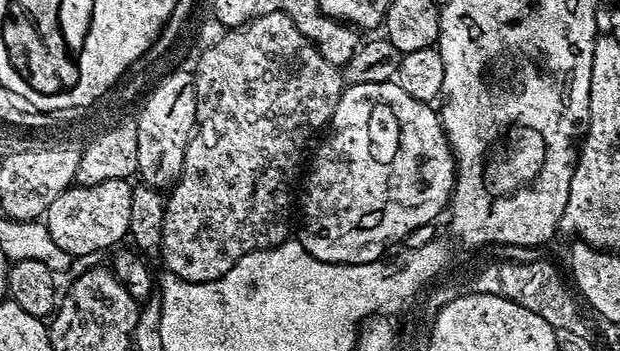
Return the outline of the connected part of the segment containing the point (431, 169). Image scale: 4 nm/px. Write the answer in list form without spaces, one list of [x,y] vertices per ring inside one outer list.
[[[393,80],[381,81],[381,82],[363,82],[361,85],[348,85],[345,91],[342,92],[341,97],[339,98],[339,106],[335,106],[335,114],[333,115],[331,123],[328,125],[327,133],[329,132],[329,137],[322,142],[321,145],[317,148],[317,153],[313,156],[313,165],[308,165],[307,175],[304,177],[305,180],[305,201],[301,204],[301,212],[305,215],[305,225],[301,228],[301,233],[299,233],[299,239],[301,245],[304,246],[308,252],[313,255],[315,258],[319,258],[323,262],[331,262],[332,264],[362,264],[363,262],[371,262],[372,260],[382,259],[386,255],[385,247],[388,244],[393,244],[396,240],[401,240],[404,238],[408,232],[413,232],[416,228],[421,228],[424,224],[429,224],[437,215],[444,213],[449,207],[449,197],[453,194],[453,183],[457,180],[457,161],[453,159],[453,151],[449,148],[449,139],[445,137],[445,131],[441,125],[441,118],[438,112],[438,109],[434,107],[432,103],[416,100],[411,98],[411,94],[407,94],[407,90],[403,90],[399,85],[396,84]]]

